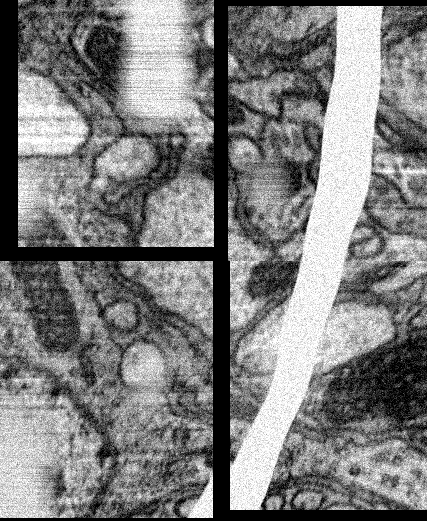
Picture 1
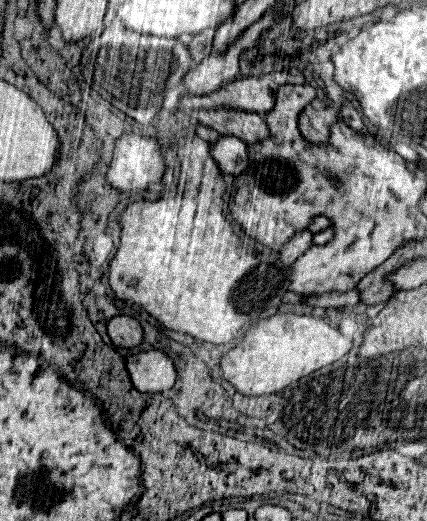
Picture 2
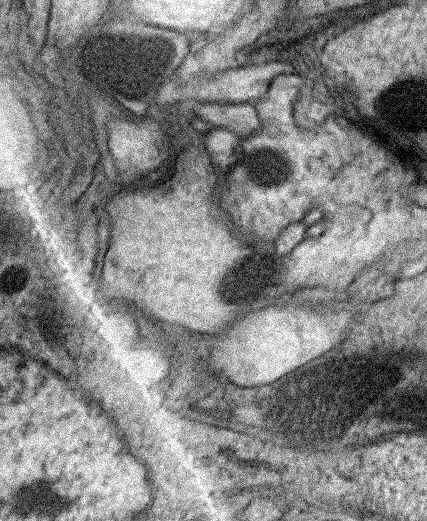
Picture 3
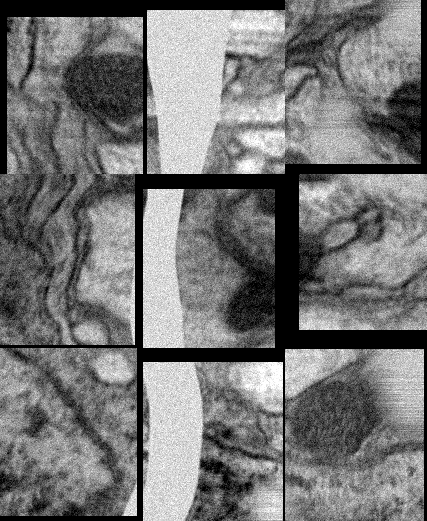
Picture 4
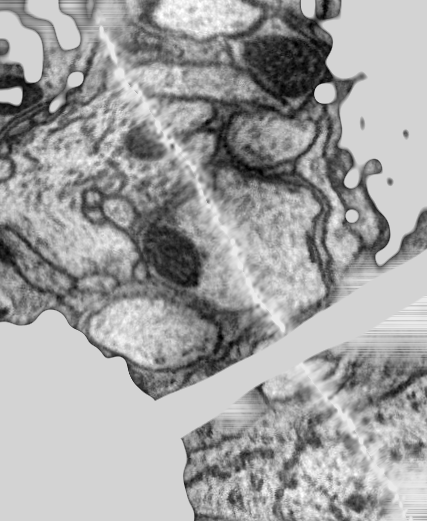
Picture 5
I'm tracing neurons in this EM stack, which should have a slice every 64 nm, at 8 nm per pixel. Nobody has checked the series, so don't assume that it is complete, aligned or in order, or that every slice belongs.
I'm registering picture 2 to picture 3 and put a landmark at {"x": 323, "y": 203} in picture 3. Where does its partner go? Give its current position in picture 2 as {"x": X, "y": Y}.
{"x": 328, "y": 212}

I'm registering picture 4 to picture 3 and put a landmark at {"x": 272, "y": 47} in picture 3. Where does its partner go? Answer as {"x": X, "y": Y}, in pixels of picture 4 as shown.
{"x": 301, "y": 49}

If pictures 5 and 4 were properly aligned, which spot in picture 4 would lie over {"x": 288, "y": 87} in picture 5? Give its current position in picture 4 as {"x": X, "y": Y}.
{"x": 116, "y": 106}

